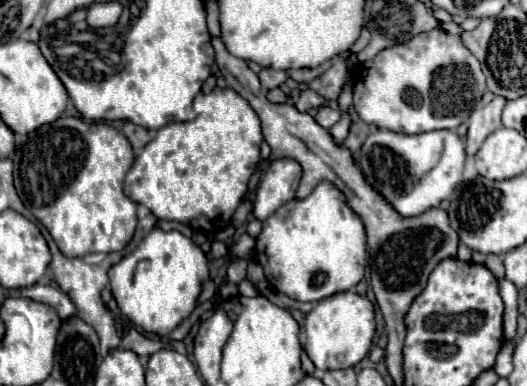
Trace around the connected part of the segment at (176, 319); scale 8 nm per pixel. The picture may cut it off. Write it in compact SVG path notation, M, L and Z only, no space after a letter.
M154 228L130 256L122 258L108 272L110 290L122 314L126 314L136 326L158 336L168 336L192 314L208 274L208 258L190 238L176 230L164 232L160 228Z

